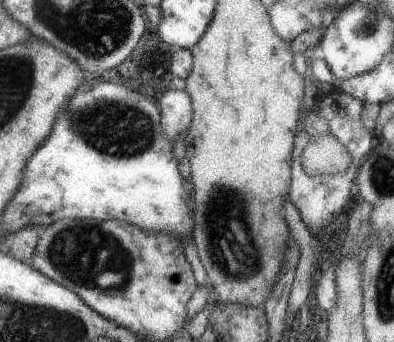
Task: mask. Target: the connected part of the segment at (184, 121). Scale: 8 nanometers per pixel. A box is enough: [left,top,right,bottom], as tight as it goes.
[156,90,193,141]

